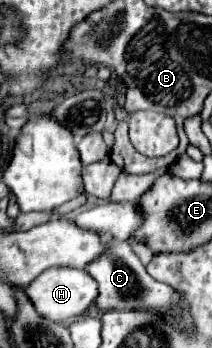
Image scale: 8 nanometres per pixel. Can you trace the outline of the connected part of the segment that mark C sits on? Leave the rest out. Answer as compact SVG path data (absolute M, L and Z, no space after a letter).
M112 241L110 249L102 253L96 261L92 261L86 271L98 281L98 299L96 305L106 311L106 309L118 309L118 311L156 311L166 315L170 309L176 309L176 299L178 293L174 293L168 285L162 285L154 281L148 273L146 267L140 263L140 259L132 253L130 245L126 241Z

